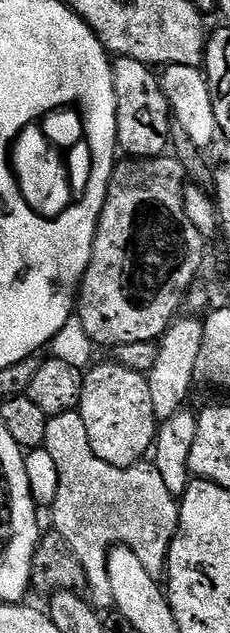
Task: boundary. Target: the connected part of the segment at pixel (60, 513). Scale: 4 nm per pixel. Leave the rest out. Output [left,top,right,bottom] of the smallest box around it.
[44,410,179,613]

